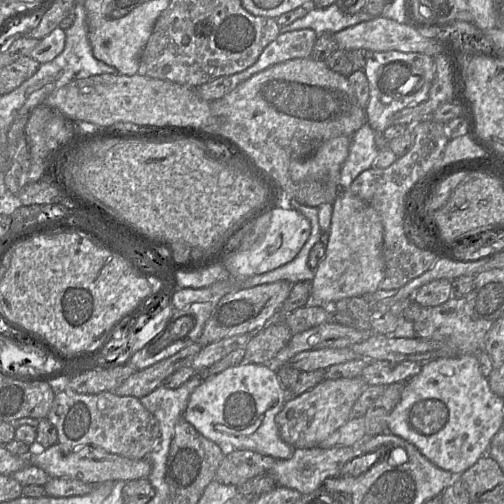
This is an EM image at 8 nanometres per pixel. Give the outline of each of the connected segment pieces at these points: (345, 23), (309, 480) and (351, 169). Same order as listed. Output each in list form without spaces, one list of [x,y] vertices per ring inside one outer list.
[[[334,3],[325,9],[318,9],[309,5],[309,10],[304,17],[295,20],[291,24],[281,26],[279,31],[280,33],[286,33],[301,29],[311,29],[317,35],[322,33],[335,34],[373,18],[374,16],[365,11],[355,14],[345,14]]]
[[[355,447],[296,449],[289,459],[277,460],[270,472],[279,486],[297,490],[305,495],[322,487],[326,480],[341,476],[343,467],[349,461],[355,460],[357,456],[359,451]]]
[[[364,124],[350,136],[349,153],[340,172],[339,189],[347,190],[360,173],[372,168],[380,152],[375,144],[375,134],[368,124]]]

